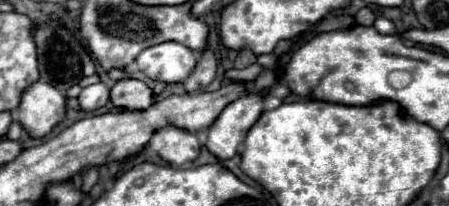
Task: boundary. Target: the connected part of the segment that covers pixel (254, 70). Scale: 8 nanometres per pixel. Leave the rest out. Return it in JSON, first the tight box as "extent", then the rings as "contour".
{"extent":[225,64,265,82],"contour":[[[251,64],[243,70],[227,70],[225,72],[225,78],[227,80],[233,80],[233,82],[253,82],[257,80],[261,74],[265,72],[265,68],[261,64]]]}

